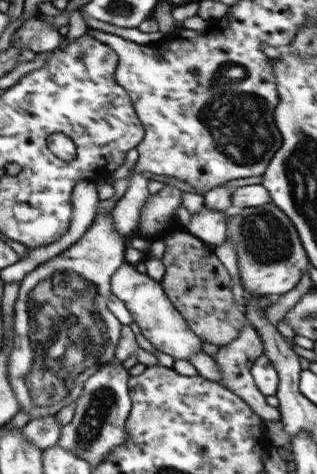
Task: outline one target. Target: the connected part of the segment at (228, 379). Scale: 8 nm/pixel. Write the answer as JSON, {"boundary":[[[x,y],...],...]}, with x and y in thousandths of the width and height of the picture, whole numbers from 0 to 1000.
{"boundary":[[[779,673],[776,681],[770,681],[763,703],[757,703],[744,715],[735,715],[729,724],[719,724],[719,728],[694,732],[688,745],[669,753],[675,764],[681,764],[681,772],[688,772],[691,785],[697,791],[707,791],[707,795],[700,795],[700,814],[776,848],[795,861],[795,867],[826,882],[830,890],[868,890],[886,886],[886,871],[877,867],[877,861],[839,850],[836,835],[811,821],[792,789],[795,772],[801,772],[801,764],[814,759],[823,734],[826,713],[814,707],[814,698],[801,698],[795,681]]]}

